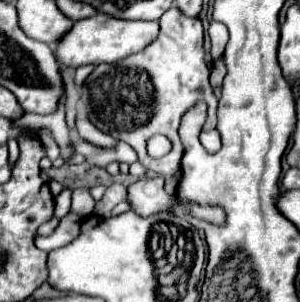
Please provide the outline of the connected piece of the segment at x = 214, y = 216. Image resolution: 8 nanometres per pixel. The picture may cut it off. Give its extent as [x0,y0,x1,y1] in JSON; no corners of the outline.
[190,206,224,224]

